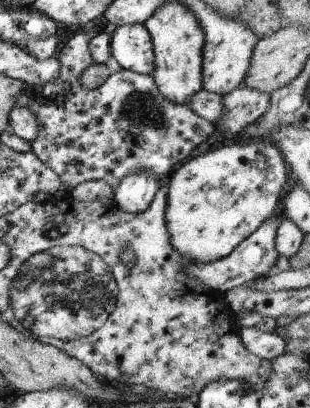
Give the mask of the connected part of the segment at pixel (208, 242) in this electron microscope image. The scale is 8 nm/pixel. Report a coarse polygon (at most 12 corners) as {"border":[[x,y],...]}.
{"border":[[231,141],[171,179],[171,246],[230,256],[281,211],[277,146]]}

